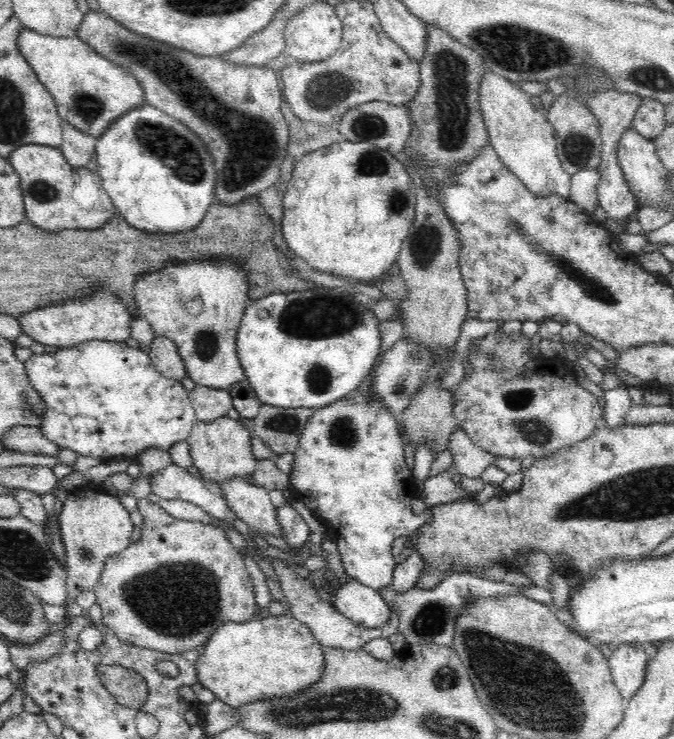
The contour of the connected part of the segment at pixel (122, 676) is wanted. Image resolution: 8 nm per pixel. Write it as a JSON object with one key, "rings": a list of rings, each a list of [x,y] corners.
{"rings":[[[99,665],[97,670],[104,687],[120,707],[140,710],[148,703],[148,684],[139,673],[117,665]]]}

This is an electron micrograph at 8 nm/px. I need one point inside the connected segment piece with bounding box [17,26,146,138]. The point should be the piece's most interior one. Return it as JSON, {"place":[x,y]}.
{"place":[90,92]}

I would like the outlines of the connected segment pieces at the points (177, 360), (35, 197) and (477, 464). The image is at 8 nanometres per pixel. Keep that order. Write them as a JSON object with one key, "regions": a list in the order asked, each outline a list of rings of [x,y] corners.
{"regions":[[[[154,336],[150,342],[148,355],[156,370],[166,379],[182,380],[188,377],[184,360],[178,352],[176,343],[165,336]]],[[[28,144],[14,149],[7,160],[21,181],[26,220],[43,231],[102,228],[117,212],[98,173],[72,167],[61,149]]],[[[459,425],[450,435],[447,448],[453,456],[453,467],[459,476],[479,478],[495,459],[494,454],[487,453],[483,448],[476,446]]]]}

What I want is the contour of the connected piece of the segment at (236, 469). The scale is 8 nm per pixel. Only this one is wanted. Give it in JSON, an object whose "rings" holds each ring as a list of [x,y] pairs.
{"rings":[[[228,416],[222,417],[212,423],[197,421],[187,438],[195,473],[217,483],[236,478],[236,476],[247,477],[254,472],[258,462],[253,453],[251,433],[246,426],[240,422],[240,419],[232,420]]]}

